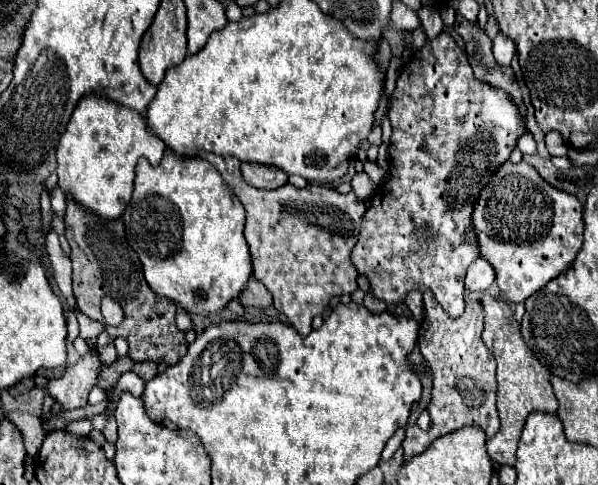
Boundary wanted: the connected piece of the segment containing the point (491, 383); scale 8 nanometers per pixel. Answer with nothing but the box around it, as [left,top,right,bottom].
[402,290,498,458]

